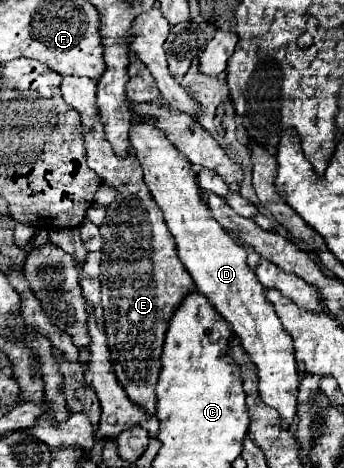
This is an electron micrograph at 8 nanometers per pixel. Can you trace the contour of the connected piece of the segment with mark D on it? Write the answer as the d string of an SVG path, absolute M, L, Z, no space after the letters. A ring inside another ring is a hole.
M135 123L129 131L129 141L135 157L143 165L145 183L161 207L171 235L175 237L179 259L199 291L205 293L215 309L229 321L233 333L241 341L241 347L249 353L251 361L259 369L259 395L263 403L277 409L283 429L289 429L297 413L299 393L293 341L283 329L273 305L267 301L263 285L259 285L255 273L249 269L247 249L213 219L207 203L203 201L201 187L195 181L191 163L167 141L167 137L163 137L163 133L155 131L155 125Z

